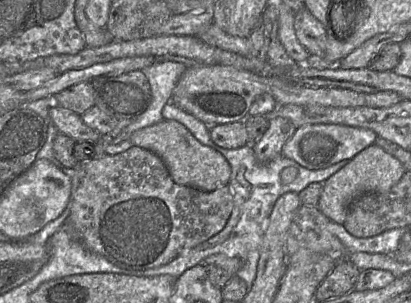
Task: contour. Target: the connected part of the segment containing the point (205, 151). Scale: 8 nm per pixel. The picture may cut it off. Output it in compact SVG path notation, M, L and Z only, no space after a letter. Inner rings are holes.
M163 119L154 125L137 130L131 134L129 140L133 146L147 149L158 155L178 185L213 192L230 183L231 166L226 158L215 149L200 143L183 124L176 120Z

